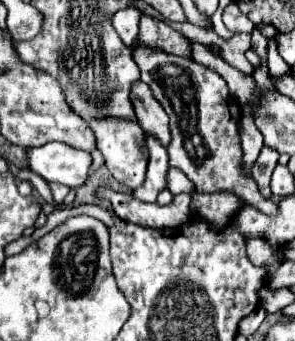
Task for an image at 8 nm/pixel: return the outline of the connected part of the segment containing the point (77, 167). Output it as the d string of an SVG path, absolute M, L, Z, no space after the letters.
M49 142L37 148L27 148L29 170L45 182L57 182L69 188L83 186L91 166L91 156L63 142Z

